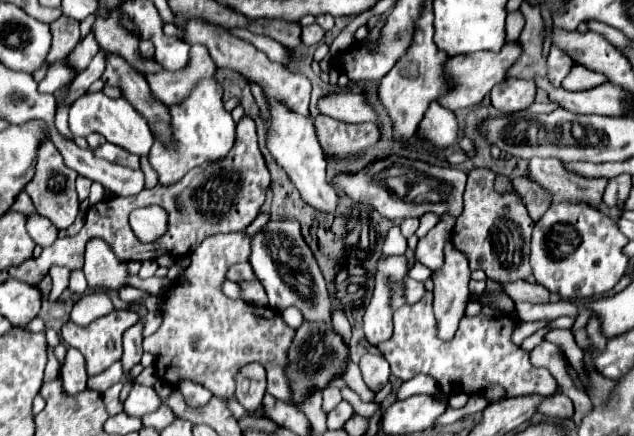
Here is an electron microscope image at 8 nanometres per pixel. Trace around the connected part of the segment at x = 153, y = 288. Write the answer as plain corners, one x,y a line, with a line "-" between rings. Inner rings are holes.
93,238
87,244
85,252
85,266
83,266
89,290
103,290
103,292
117,292
125,286
133,286
139,290
149,291
152,295
162,296
166,281
163,278
150,277
141,279
131,276
125,262
115,256
113,248
101,238

